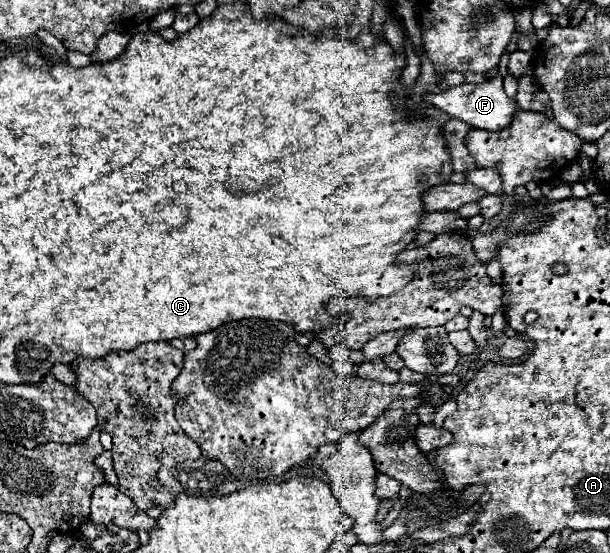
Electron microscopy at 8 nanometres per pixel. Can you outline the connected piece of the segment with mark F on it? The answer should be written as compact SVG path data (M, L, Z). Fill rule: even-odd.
M509 52L501 56L499 63L499 73L489 79L489 81L483 81L479 85L475 83L463 83L463 85L457 85L457 87L449 87L445 91L439 91L439 93L425 93L423 99L433 105L435 109L447 113L449 117L455 117L455 119L461 119L465 121L467 125L471 127L477 127L477 129L487 129L487 131L497 131L501 127L507 127L517 111L517 105L515 101L511 101L505 91L503 91L503 77L507 73L507 65L509 63Z

